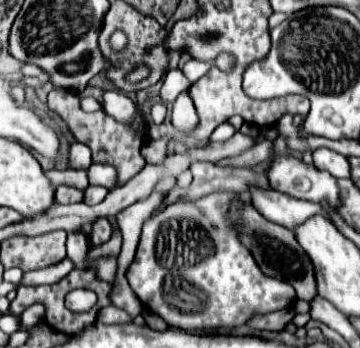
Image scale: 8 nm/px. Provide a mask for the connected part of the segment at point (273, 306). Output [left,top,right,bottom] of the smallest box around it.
[126,193,296,331]

